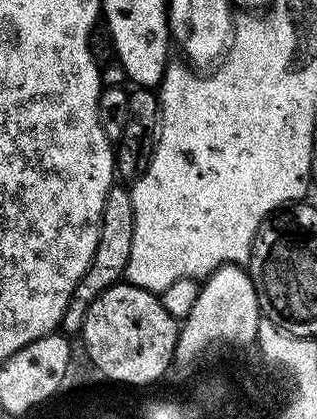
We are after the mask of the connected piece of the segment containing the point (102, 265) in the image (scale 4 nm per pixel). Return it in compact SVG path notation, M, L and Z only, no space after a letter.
M115 184L107 192L107 200L103 200L103 216L99 228L99 244L93 253L91 264L87 272L83 272L80 284L73 290L73 298L67 304L67 308L61 317L60 329L66 335L80 335L83 328L83 320L87 316L87 308L107 292L115 283L125 278L125 269L129 267L131 260L131 240L135 240L135 208L133 207L133 195L121 184Z

